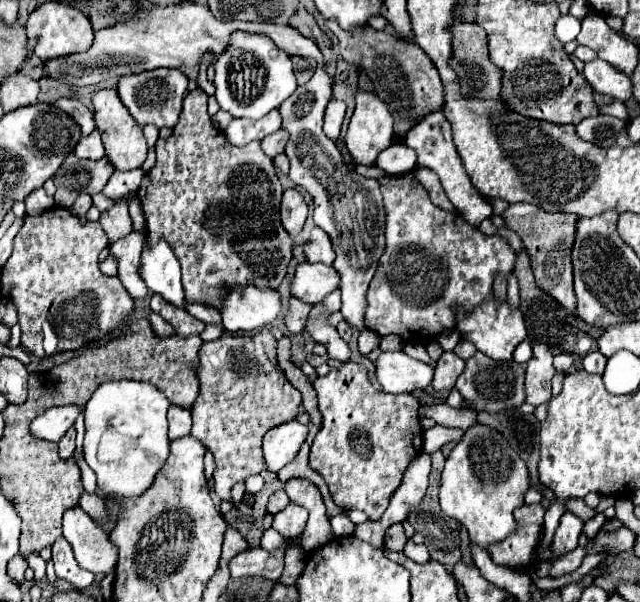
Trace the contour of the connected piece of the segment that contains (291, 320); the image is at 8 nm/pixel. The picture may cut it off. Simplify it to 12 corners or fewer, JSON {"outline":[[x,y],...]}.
{"outline":[[289,299],[285,327],[297,335],[303,331],[311,305]]}

